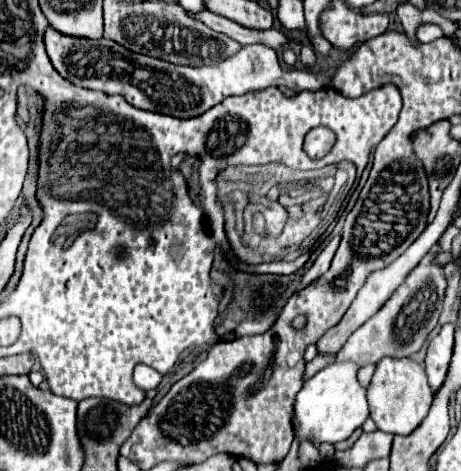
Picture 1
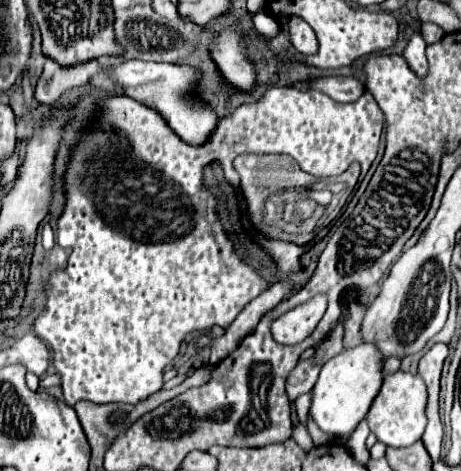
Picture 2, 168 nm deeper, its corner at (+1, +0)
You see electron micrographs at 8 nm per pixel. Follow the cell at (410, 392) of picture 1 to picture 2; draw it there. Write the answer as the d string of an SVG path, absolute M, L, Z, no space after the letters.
M396 371L384 377L380 393L374 397L372 407L366 415L370 431L390 447L408 447L416 443L426 429L426 399L428 391L424 387L424 379L420 375L412 375L408 371Z

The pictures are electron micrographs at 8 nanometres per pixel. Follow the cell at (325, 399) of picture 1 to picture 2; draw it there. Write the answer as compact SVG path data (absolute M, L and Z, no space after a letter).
M360 343L358 347L344 349L340 355L330 359L312 389L312 403L310 403L310 417L314 423L332 437L350 435L358 423L366 417L372 399L380 391L382 385L382 357L374 345Z

